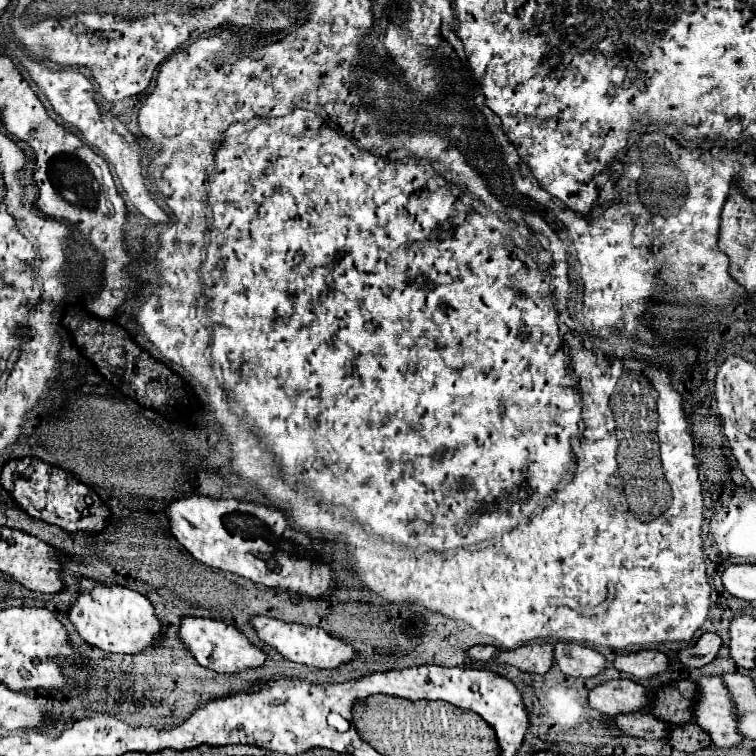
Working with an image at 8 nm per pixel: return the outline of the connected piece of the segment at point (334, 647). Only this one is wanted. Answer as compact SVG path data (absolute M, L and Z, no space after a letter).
M254 617L252 625L264 643L278 649L280 655L284 655L286 659L300 663L300 665L308 665L308 667L316 667L316 669L336 669L340 665L354 661L354 657L356 657L356 649L352 645L330 637L320 627L304 627L304 625L296 625L296 623L284 623L284 621L270 619L270 617Z

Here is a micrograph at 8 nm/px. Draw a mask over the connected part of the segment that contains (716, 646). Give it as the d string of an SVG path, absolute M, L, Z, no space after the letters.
M704 633L694 647L686 647L678 653L678 659L684 667L700 669L708 663L712 663L718 657L718 651L722 647L722 637L716 633Z

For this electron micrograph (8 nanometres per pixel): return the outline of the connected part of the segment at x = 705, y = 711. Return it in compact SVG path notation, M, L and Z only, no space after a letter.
M702 677L698 679L700 699L696 703L696 721L710 733L716 747L732 749L744 741L738 733L738 717L734 711L734 701L724 685L722 677Z

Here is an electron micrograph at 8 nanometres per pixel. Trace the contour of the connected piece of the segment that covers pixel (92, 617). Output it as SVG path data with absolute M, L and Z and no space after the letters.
M80 579L80 585L82 591L76 603L70 607L68 619L74 623L76 631L86 643L108 653L136 655L148 647L156 647L156 641L166 635L164 623L154 615L154 607L144 595L120 585L106 585L90 579Z

